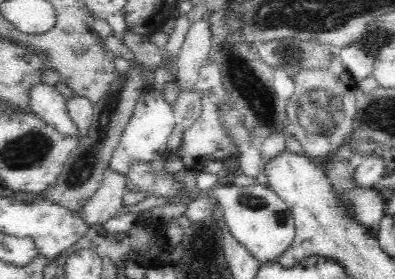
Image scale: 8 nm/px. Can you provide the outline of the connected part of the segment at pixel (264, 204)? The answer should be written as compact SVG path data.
M258 181L245 186L229 183L226 186L217 185L211 194L217 198L229 233L246 247L259 263L272 263L275 257L292 244L296 234L294 216L285 201L268 185Z

